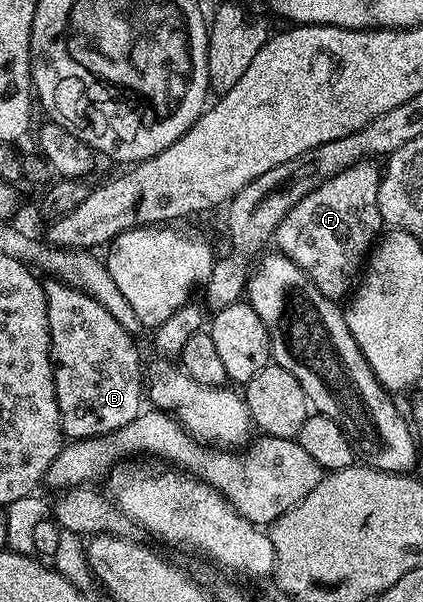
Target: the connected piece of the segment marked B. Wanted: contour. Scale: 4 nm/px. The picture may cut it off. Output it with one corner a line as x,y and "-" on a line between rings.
58,281
48,282
45,290
51,338
51,366
55,368
57,409
64,436
74,441
112,435
138,417
141,410
139,402
144,402
145,399
145,371
142,366
139,368
139,351
131,340
134,339
132,332
126,331
121,321
117,321
113,318
113,313
105,309
105,305
101,305
84,291

